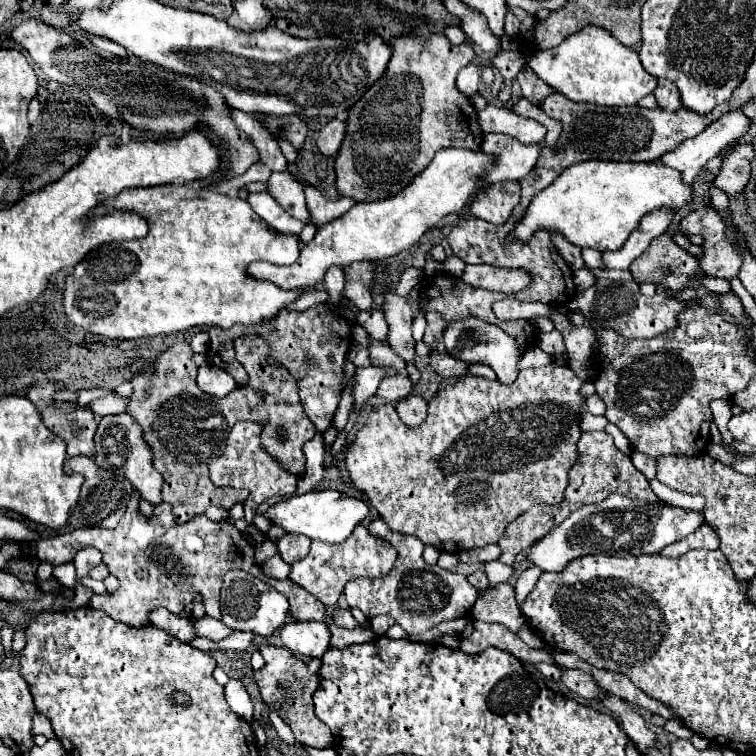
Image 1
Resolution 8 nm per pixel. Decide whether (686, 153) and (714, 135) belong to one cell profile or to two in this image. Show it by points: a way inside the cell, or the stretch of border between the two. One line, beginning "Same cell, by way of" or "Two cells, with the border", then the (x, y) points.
Same cell, by way of (700, 145)

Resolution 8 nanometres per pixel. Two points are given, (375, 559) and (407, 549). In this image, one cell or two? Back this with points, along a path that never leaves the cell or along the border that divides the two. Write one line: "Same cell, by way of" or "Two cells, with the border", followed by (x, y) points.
Two cells, with the border (343, 593), (348, 581), (358, 577), (385, 577), (392, 570), (396, 562), (396, 548), (391, 543), (388, 543), (388, 541), (374, 537), (367, 527)

